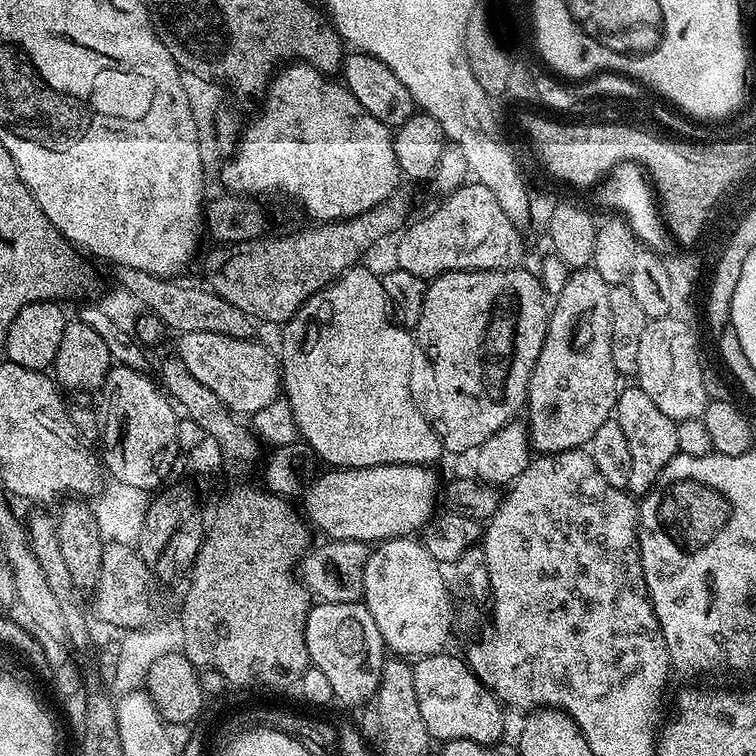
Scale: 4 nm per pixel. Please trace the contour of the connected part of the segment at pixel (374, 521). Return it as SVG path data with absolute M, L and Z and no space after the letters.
M387 464L373 468L338 468L324 471L328 472L322 473L312 485L307 485L302 496L302 512L309 525L313 529L321 528L328 540L381 542L396 537L411 537L419 533L437 511L438 486L436 490L436 476L431 467L422 464Z

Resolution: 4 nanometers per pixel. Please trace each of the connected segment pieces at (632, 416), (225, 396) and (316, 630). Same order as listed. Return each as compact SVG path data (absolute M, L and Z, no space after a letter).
M632 386L619 393L616 398L614 418L622 426L622 435L630 449L630 482L627 491L633 497L642 498L656 484L656 479L679 453L677 421L666 418L658 406L654 406L646 390Z
M214 331L188 333L179 340L178 356L194 378L208 386L226 407L237 415L253 416L280 396L282 377L279 361L269 347L242 336L230 336Z
M363 602L354 604L313 603L306 618L306 650L311 667L322 670L332 687L332 695L344 704L364 704L375 697L380 689L382 666L386 659L386 647L377 623Z

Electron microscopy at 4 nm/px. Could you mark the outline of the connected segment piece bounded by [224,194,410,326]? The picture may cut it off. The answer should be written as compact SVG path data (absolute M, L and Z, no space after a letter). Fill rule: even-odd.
M397 194L374 210L350 220L319 223L307 235L296 236L296 239L248 244L238 256L234 256L234 260L228 262L224 272L228 282L225 296L238 306L240 314L283 325L313 294L333 284L348 269L357 267L364 252L378 238L399 233L409 220L408 200L403 194Z

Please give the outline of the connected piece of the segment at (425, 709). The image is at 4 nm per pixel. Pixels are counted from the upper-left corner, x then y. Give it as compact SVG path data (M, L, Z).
M449 654L419 657L412 664L414 674L414 694L418 694L418 710L422 710L422 722L426 722L426 730L433 741L469 740L478 744L496 746L501 743L500 735L504 732L504 712L492 689L487 688L476 677L472 669L463 659Z

